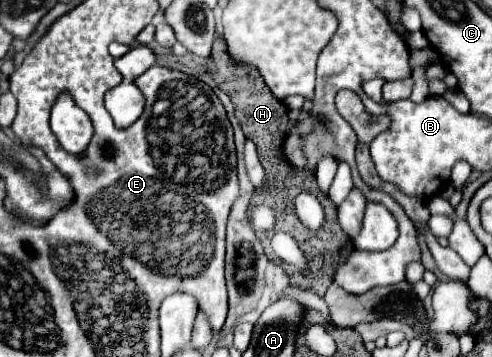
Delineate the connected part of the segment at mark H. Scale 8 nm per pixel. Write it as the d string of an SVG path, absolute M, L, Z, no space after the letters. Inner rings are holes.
M215 39L215 45L213 45L213 65L211 65L211 73L217 81L217 85L231 97L233 105L235 105L235 115L243 127L243 133L247 139L251 139L255 145L257 145L257 151L259 151L259 159L263 163L263 169L265 169L265 185L261 189L255 191L255 197L251 201L251 207L253 205L267 205L273 209L275 213L275 227L271 231L261 231L259 237L265 241L265 251L267 251L267 239L275 233L275 231L283 231L283 233L291 233L293 239L299 243L299 247L305 251L313 271L309 271L309 275L301 275L299 271L295 271L295 267L291 265L283 265L283 269L287 271L287 275L291 277L291 283L293 287L301 287L301 289L311 289L315 291L319 297L325 295L327 287L329 287L329 281L333 279L333 267L327 265L323 261L323 255L319 255L319 247L329 247L329 251L333 253L333 247L339 247L339 223L337 223L337 209L335 205L329 201L329 197L323 195L323 209L325 209L325 225L319 227L319 231L309 231L301 221L299 217L295 215L295 207L293 207L293 201L295 197L301 192L308 192L315 196L318 196L320 191L317 185L315 175L313 173L303 173L295 167L291 167L285 157L283 157L283 139L287 135L287 131L291 129L291 119L287 117L287 107L283 101L279 101L265 85L265 81L261 79L261 75L251 69L251 67L241 67L241 65L235 65L225 49L225 43L221 39Z

